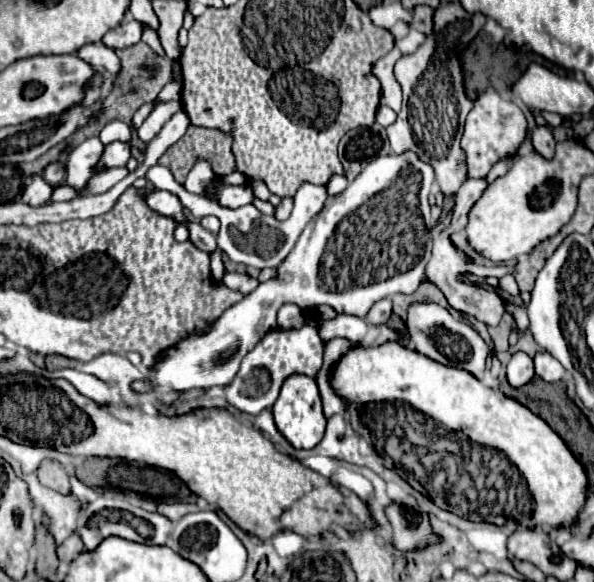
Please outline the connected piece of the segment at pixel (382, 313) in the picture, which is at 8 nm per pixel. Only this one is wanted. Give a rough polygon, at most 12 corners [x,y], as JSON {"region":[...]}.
{"region":[[391,298],[375,302],[367,314],[373,326],[385,324],[391,316]]}

